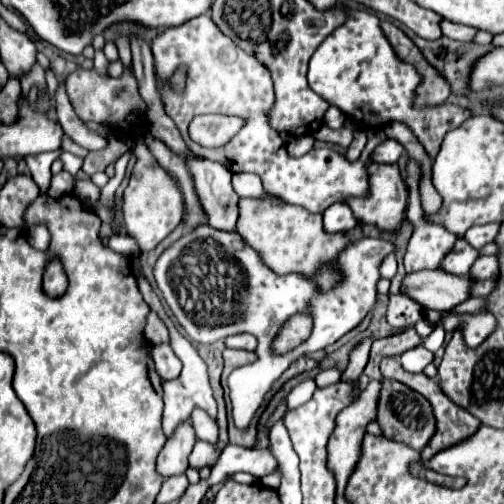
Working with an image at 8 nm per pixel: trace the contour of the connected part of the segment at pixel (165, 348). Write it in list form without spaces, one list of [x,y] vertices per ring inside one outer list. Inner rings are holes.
[[[158,344],[152,346],[152,360],[156,366],[156,372],[160,374],[160,378],[168,380],[168,378],[178,378],[180,370],[182,370],[182,362],[176,358],[176,354],[172,352],[170,344]]]

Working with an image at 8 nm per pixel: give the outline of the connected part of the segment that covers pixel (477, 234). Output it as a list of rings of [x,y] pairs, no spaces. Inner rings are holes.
[[[500,224],[472,226],[472,228],[468,228],[468,230],[466,230],[466,234],[464,234],[464,240],[466,240],[470,246],[474,246],[474,248],[478,250],[478,248],[486,246],[488,242],[492,242],[492,240],[496,238],[496,234],[498,234],[498,228],[500,228]]]

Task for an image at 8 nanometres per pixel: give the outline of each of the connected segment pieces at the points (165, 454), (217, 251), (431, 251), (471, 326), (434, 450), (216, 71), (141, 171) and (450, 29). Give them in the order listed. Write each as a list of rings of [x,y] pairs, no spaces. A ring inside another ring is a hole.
[[[184,420],[180,426],[176,426],[174,434],[166,440],[164,448],[160,450],[158,472],[164,478],[186,472],[186,468],[188,468],[188,454],[192,452],[194,442],[196,442],[196,432],[192,428],[192,422]]]
[[[204,224],[180,236],[160,254],[154,264],[154,280],[190,340],[212,344],[240,332],[250,332],[258,338],[258,360],[234,370],[228,378],[234,422],[238,428],[246,428],[264,402],[266,392],[296,358],[334,344],[356,328],[374,308],[376,284],[380,280],[378,266],[390,252],[394,252],[394,246],[386,240],[360,238],[350,242],[332,262],[332,268],[338,268],[340,274],[338,286],[322,292],[302,274],[280,276],[268,270],[256,250],[252,250],[238,232],[224,232]],[[300,312],[312,316],[310,336],[286,354],[272,354],[272,342],[280,328],[290,316]]]
[[[408,158],[406,162],[406,188],[408,188],[408,220],[412,224],[412,238],[408,242],[408,250],[404,254],[404,266],[406,272],[418,272],[418,270],[428,270],[428,268],[436,268],[442,258],[448,254],[448,250],[452,250],[454,242],[458,240],[456,234],[448,232],[444,226],[438,226],[434,222],[428,222],[420,204],[420,180],[422,180],[422,170],[420,164],[414,158]]]
[[[428,310],[426,312],[426,318],[430,322],[436,322],[438,318],[444,318],[444,330],[446,332],[454,332],[456,328],[462,330],[462,336],[466,340],[466,344],[470,348],[476,348],[478,344],[482,344],[494,330],[496,326],[496,320],[492,314],[448,314],[448,312],[434,312],[434,310]]]
[[[384,358],[382,364],[380,364],[380,370],[382,370],[382,376],[388,378],[388,380],[398,380],[402,384],[406,384],[408,388],[420,392],[426,400],[430,400],[432,408],[434,408],[434,416],[436,416],[436,434],[432,436],[430,444],[422,450],[422,462],[426,462],[428,458],[432,458],[434,454],[438,454],[440,450],[446,450],[450,446],[456,446],[458,442],[470,438],[478,428],[480,428],[480,422],[466,410],[462,410],[460,406],[456,406],[444,392],[442,388],[438,386],[438,382],[434,382],[432,378],[428,378],[426,374],[410,374],[406,372],[402,366],[400,366],[400,360],[398,358]]]
[[[202,14],[198,18],[188,20],[182,26],[176,28],[166,28],[162,34],[158,34],[158,38],[154,38],[152,42],[152,54],[154,54],[154,62],[156,62],[156,78],[162,82],[162,102],[164,102],[164,110],[166,114],[176,122],[186,146],[198,154],[198,156],[206,156],[208,160],[220,162],[224,164],[230,172],[254,172],[262,178],[264,190],[276,198],[282,198],[288,204],[298,204],[302,208],[306,208],[308,212],[324,212],[330,204],[340,202],[348,196],[364,196],[368,192],[368,172],[366,172],[366,162],[372,154],[372,150],[386,140],[386,134],[382,130],[368,130],[368,142],[366,148],[360,156],[360,160],[356,162],[348,162],[342,154],[334,152],[332,148],[312,148],[308,154],[304,154],[302,158],[290,158],[286,152],[286,144],[282,142],[280,134],[268,124],[268,116],[266,112],[272,108],[274,104],[274,88],[272,88],[272,78],[270,72],[250,54],[244,54],[244,50],[240,50],[230,38],[226,38],[218,26],[212,22],[210,14]],[[184,66],[186,68],[186,88],[182,92],[176,92],[168,86],[168,80],[174,76],[174,72]],[[198,114],[228,114],[228,116],[240,116],[246,120],[246,126],[232,138],[232,142],[220,146],[220,148],[204,148],[192,140],[188,140],[188,124],[194,116]]]
[[[144,144],[134,146],[134,154],[138,156],[138,162],[134,166],[132,178],[128,188],[124,190],[124,202],[122,202],[122,228],[128,236],[132,236],[140,248],[140,252],[148,252],[156,248],[180,222],[182,218],[182,194],[170,174],[156,162],[156,158],[148,152]]]
[[[442,20],[442,34],[452,38],[452,40],[460,40],[460,42],[470,42],[476,34],[474,28],[470,26],[462,26],[462,24],[454,24],[448,20]]]

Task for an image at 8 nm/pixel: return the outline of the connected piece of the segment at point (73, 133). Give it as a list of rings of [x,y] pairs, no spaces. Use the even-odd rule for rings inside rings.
[[[60,86],[58,92],[56,92],[56,104],[58,104],[58,122],[60,122],[60,126],[62,126],[62,130],[64,130],[64,134],[68,138],[72,138],[74,142],[78,142],[78,144],[82,144],[82,146],[86,146],[90,150],[104,148],[104,138],[100,134],[92,132],[76,116],[76,112],[74,112],[74,108],[72,108],[66,92],[64,92],[64,86]]]

